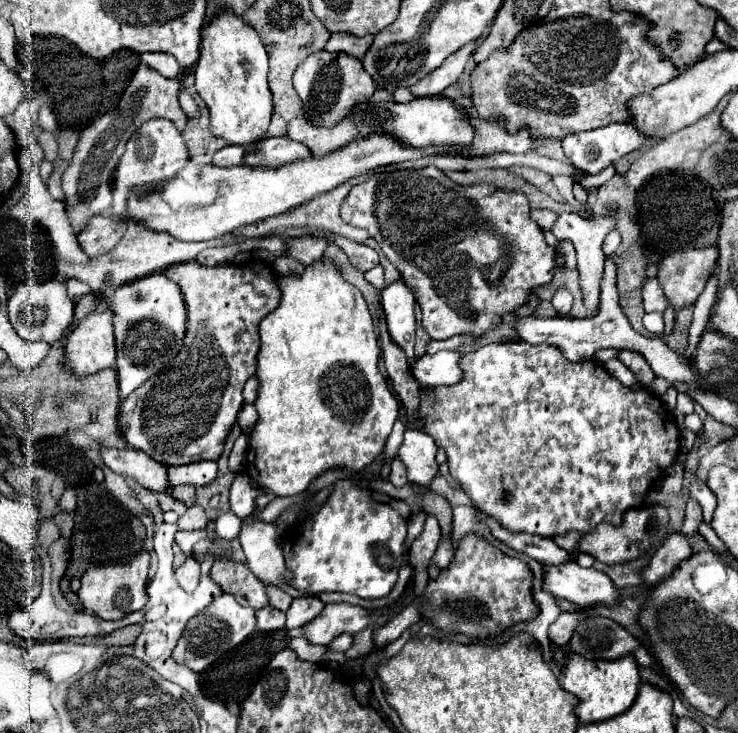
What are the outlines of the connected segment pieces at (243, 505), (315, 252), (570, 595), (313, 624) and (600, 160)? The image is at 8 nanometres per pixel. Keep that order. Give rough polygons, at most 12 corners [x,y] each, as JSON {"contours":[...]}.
{"contours":[[[245,472],[231,486],[231,512],[241,520],[255,508],[257,484]],[[305,236],[287,240],[287,256],[313,266],[329,240]],[[575,558],[543,564],[545,592],[577,606],[617,606],[617,588]],[[327,604],[307,622],[303,638],[329,646],[385,616],[351,604]],[[609,124],[563,140],[565,156],[599,174],[649,142],[633,124]]]}

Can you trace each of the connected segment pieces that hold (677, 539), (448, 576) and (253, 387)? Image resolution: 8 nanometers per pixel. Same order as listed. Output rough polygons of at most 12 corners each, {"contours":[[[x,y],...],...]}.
{"contours":[[[671,534],[643,570],[649,584],[671,576],[691,556],[683,534]],[[479,536],[429,580],[425,618],[501,634],[539,614],[529,566]],[[249,378],[243,388],[244,404],[257,400],[259,380]]]}

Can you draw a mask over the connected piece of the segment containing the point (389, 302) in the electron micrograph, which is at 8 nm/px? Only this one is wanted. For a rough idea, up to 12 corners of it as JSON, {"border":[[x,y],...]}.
{"border":[[401,280],[381,292],[387,332],[409,358],[415,344],[415,296]]}

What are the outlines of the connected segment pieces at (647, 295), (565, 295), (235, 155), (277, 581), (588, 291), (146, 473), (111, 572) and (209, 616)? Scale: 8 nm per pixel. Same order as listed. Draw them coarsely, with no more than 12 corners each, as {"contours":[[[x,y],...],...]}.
{"contours":[[[655,278],[645,280],[645,312],[665,312],[669,306]],[[561,288],[553,296],[553,306],[559,314],[569,314],[573,298]],[[227,146],[213,156],[215,166],[241,164],[243,148]],[[243,520],[249,570],[267,586],[289,586],[279,532]],[[559,214],[553,234],[573,242],[585,306],[599,306],[609,216]],[[103,450],[101,460],[155,492],[173,484],[167,466],[139,450]],[[149,554],[91,566],[79,600],[103,620],[147,604]],[[229,594],[193,616],[171,658],[203,672],[255,630]]]}

